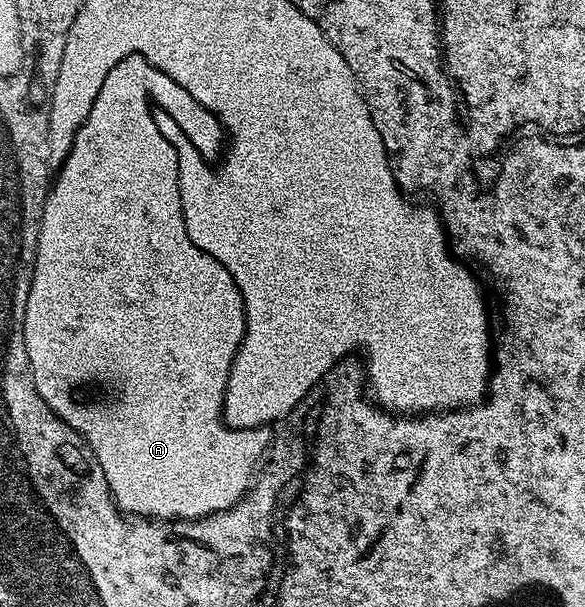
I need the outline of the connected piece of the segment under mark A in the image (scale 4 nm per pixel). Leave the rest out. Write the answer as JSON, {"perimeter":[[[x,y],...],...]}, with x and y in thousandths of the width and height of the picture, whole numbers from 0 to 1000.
{"perimeter":[[[224,86],[219,92],[212,92],[205,99],[205,105],[198,105],[191,112],[191,119],[185,119],[178,125],[178,138],[171,138],[168,157],[164,158],[164,171],[157,171],[150,191],[140,201],[140,209],[135,211],[130,217],[130,224],[123,231],[120,245],[111,249],[108,260],[113,262],[108,264],[106,275],[103,275],[101,280],[97,275],[96,292],[91,295],[85,318],[77,321],[72,336],[72,367],[63,382],[63,397],[58,409],[58,453],[51,466],[48,466],[48,476],[44,479],[46,499],[58,501],[58,496],[65,496],[67,501],[72,502],[62,506],[60,511],[56,506],[56,509],[50,512],[48,524],[51,532],[43,542],[44,567],[48,572],[44,585],[48,586],[48,600],[51,601],[51,624],[58,629],[60,646],[65,647],[68,661],[84,672],[96,687],[106,689],[115,695],[157,738],[161,756],[171,764],[171,771],[178,771],[178,791],[185,791],[188,815],[195,819],[195,830],[202,835],[203,842],[207,842],[210,848],[234,850],[243,857],[330,857],[335,853],[352,853],[359,847],[373,847],[378,840],[398,840],[402,834],[412,829],[415,820],[422,819],[424,809],[436,792],[438,776],[444,768],[444,756],[465,735],[465,715],[460,715],[463,710],[456,707],[456,703],[432,702],[429,708],[400,708],[393,702],[388,702],[379,692],[379,667],[383,666],[383,652],[386,651],[390,619],[397,613],[400,588],[410,573],[414,555],[421,545],[421,509],[417,507],[417,494],[410,488],[410,474],[403,474],[403,461],[397,461],[397,455],[390,455],[390,448],[383,448],[381,438],[376,437],[376,428],[356,422],[356,415],[342,415],[342,409],[333,409],[328,402],[328,395],[321,395],[321,382],[318,381],[320,354],[315,351],[315,334],[308,329],[308,297],[304,295],[308,269],[304,269],[304,254],[297,249],[296,237],[277,222],[275,213],[279,209],[274,203],[267,198],[260,198],[260,185],[268,178],[280,185],[285,196],[292,194],[292,198],[297,199],[299,211],[313,221],[313,229],[316,229],[318,234],[333,236],[338,232],[337,219],[345,221],[352,227],[356,259],[362,264],[373,264],[381,259],[383,216],[373,204],[373,193],[362,185],[338,181],[335,185],[318,186],[311,181],[311,173],[315,173],[315,150],[311,150],[304,140],[294,138],[294,132],[287,132],[280,125],[280,119],[260,112],[260,105],[253,105],[253,99],[239,87]]]}

